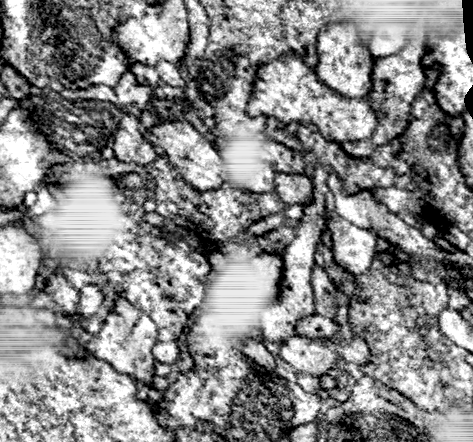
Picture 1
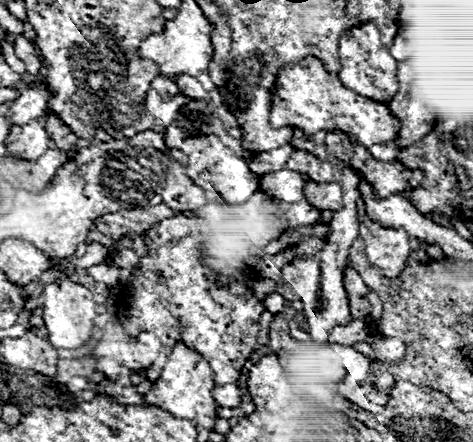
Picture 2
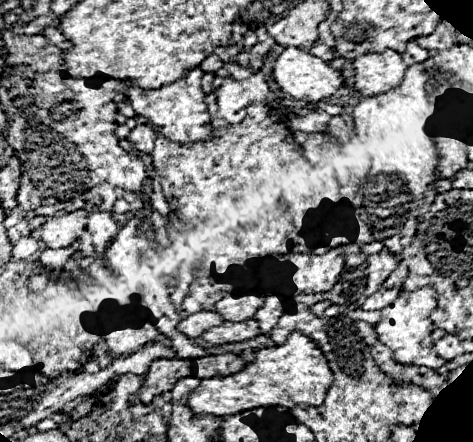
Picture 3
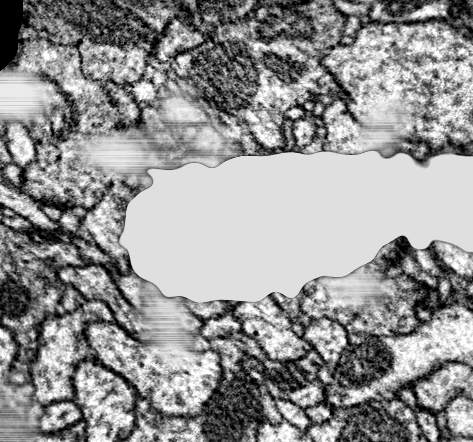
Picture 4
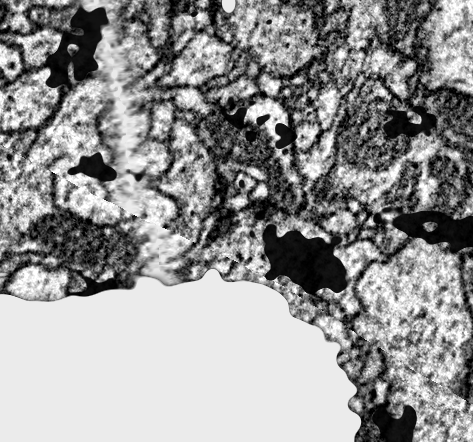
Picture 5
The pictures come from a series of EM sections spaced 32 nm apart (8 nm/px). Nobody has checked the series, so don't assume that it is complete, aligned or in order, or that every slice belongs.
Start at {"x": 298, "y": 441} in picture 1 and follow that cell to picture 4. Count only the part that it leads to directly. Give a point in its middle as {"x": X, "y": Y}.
{"x": 177, "y": 37}

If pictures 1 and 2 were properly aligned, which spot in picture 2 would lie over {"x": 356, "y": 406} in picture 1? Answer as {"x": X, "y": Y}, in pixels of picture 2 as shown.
{"x": 397, "y": 410}

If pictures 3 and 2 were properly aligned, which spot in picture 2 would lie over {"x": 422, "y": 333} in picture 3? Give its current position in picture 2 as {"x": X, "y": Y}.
{"x": 178, "y": 25}

